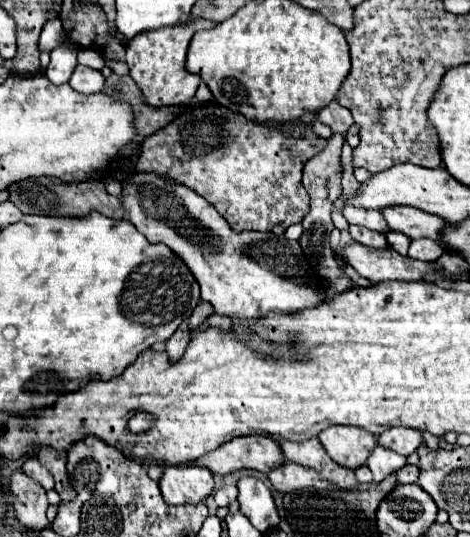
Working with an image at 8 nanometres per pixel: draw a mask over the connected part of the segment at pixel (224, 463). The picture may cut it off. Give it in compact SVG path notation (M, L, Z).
M265 435L237 437L229 443L223 443L215 451L205 453L205 457L195 459L191 465L207 467L213 475L227 475L239 469L257 469L269 473L273 465L283 463L283 453L279 443Z

